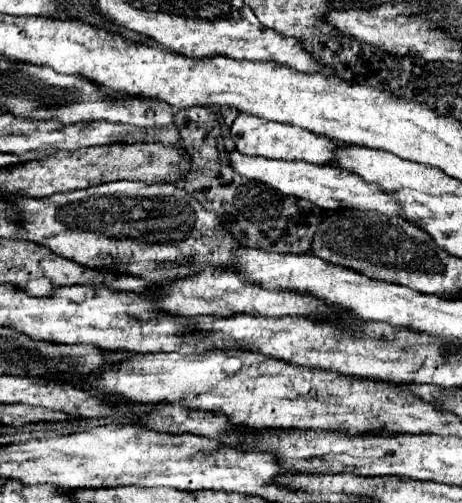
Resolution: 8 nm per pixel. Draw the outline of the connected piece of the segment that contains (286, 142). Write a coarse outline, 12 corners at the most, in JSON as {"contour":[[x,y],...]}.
{"contour":[[238,115],[238,153],[330,165],[338,143]]}

